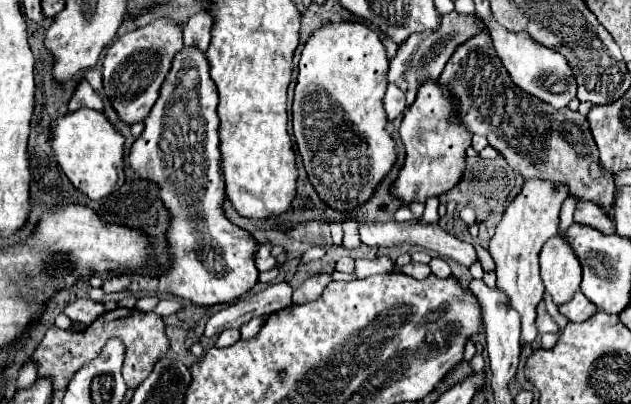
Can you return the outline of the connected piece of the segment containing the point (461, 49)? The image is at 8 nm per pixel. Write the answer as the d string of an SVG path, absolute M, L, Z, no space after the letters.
M487 31L457 47L439 77L439 85L455 97L455 111L467 133L483 135L525 179L539 177L565 183L571 195L599 203L605 211L611 211L615 191L613 175L599 167L599 151L587 119L579 111L567 107L557 111L519 89L511 81L507 69L503 69Z

